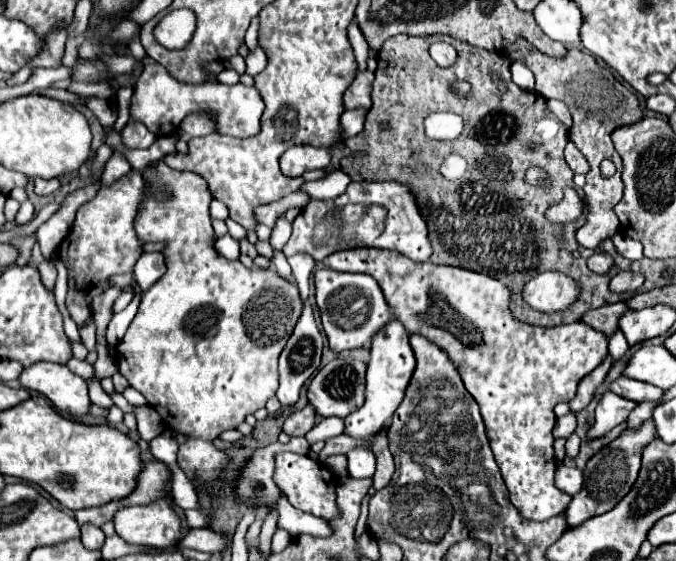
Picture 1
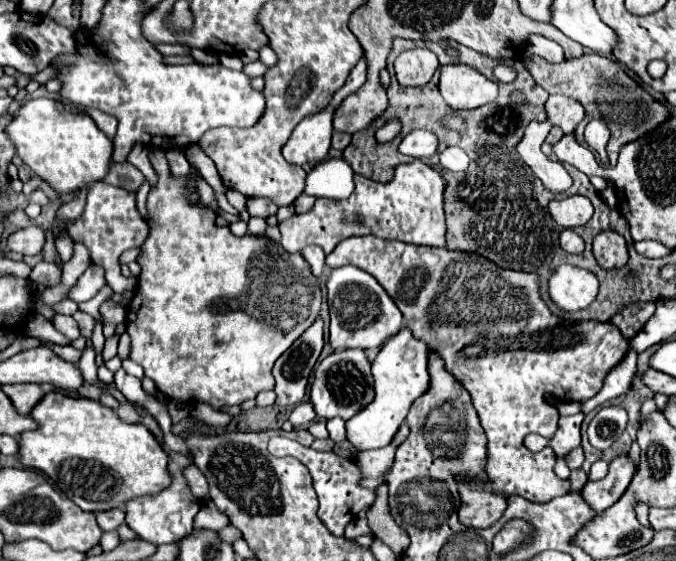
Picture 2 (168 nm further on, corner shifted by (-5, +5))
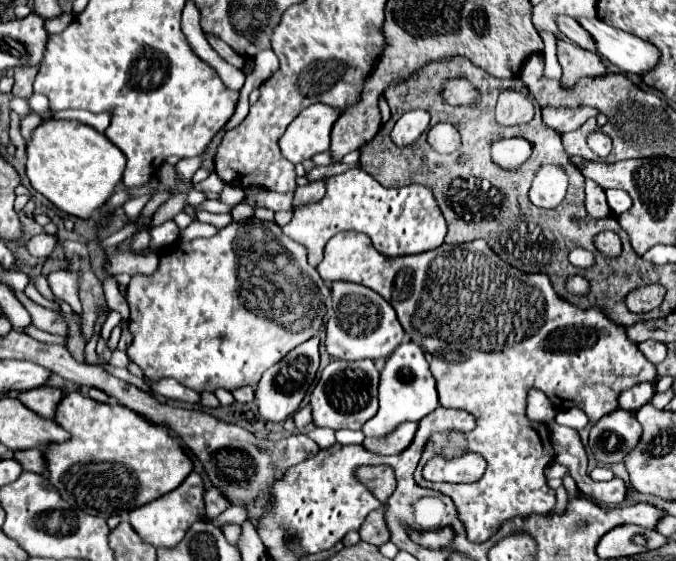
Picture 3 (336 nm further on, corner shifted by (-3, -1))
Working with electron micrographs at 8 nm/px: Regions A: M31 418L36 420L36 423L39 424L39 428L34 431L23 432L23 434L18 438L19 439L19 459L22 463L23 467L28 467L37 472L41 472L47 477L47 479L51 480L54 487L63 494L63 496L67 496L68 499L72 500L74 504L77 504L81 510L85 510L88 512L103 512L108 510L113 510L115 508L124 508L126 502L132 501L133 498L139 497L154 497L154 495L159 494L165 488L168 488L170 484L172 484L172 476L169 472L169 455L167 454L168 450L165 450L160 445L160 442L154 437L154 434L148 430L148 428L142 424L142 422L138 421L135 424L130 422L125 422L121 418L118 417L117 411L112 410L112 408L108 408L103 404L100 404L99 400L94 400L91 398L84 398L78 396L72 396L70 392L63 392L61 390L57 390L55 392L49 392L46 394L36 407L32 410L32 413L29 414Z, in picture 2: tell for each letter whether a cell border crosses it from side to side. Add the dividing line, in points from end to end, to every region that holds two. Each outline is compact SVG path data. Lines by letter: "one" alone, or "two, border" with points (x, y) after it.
A: one

